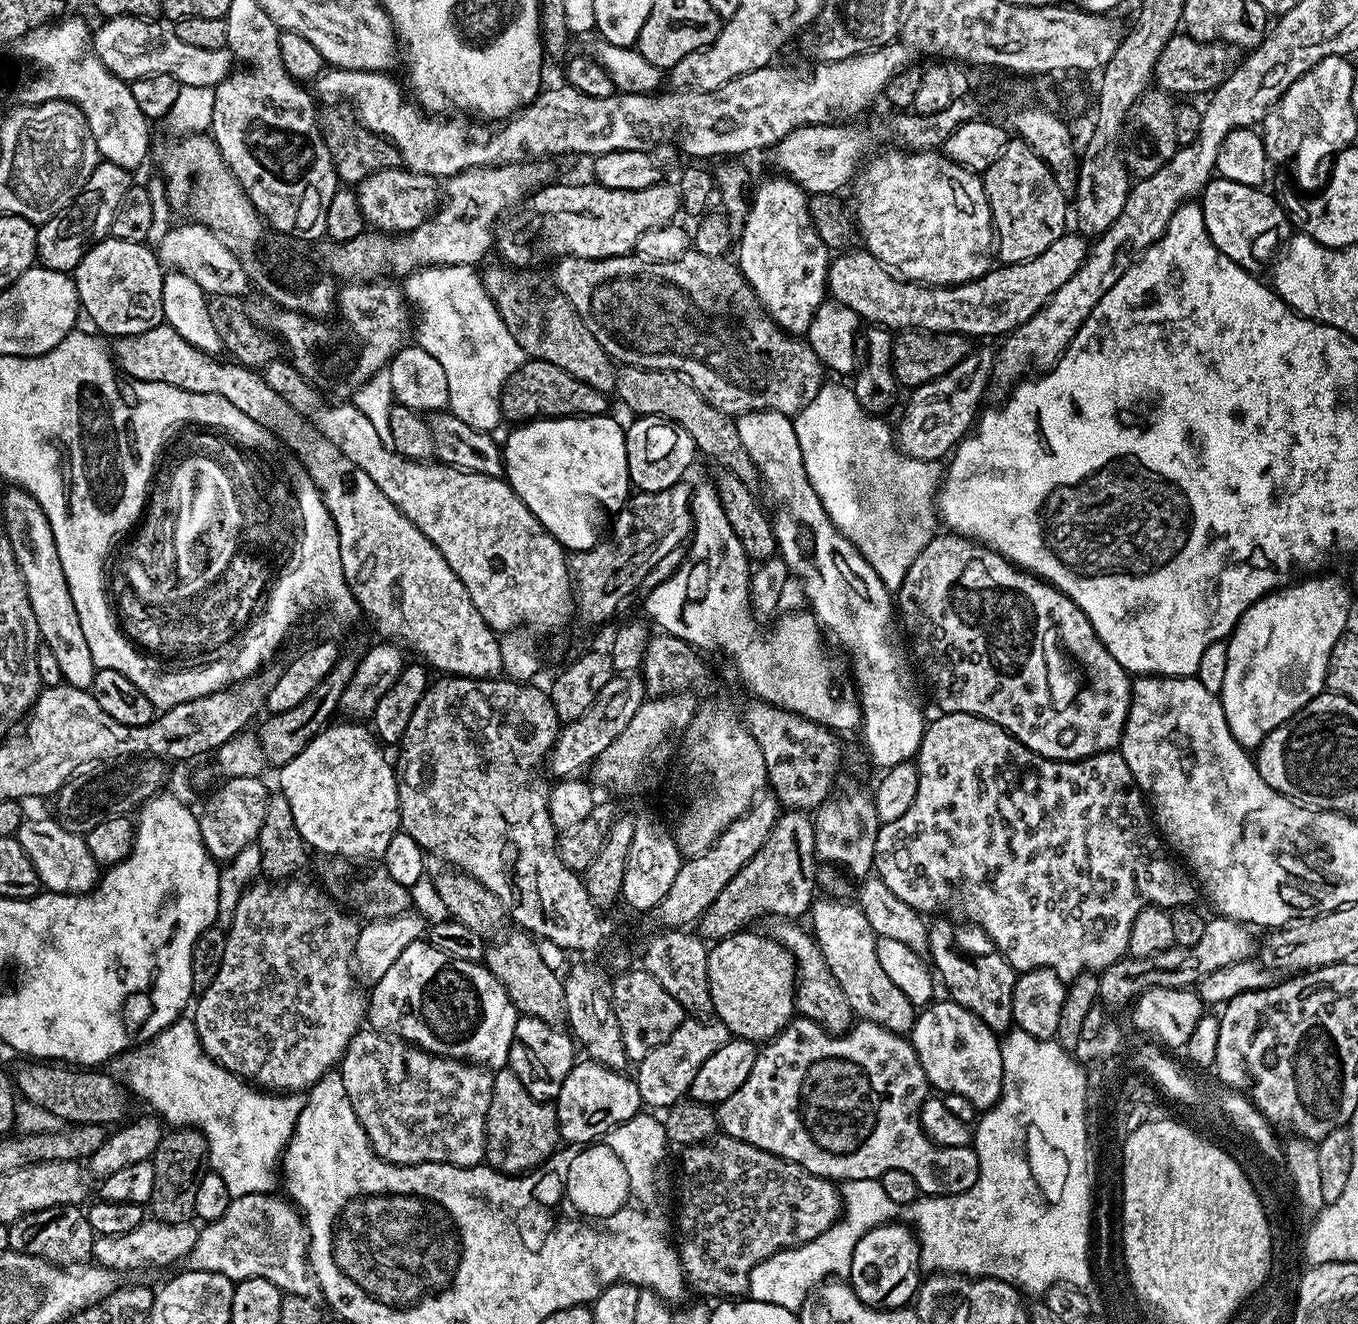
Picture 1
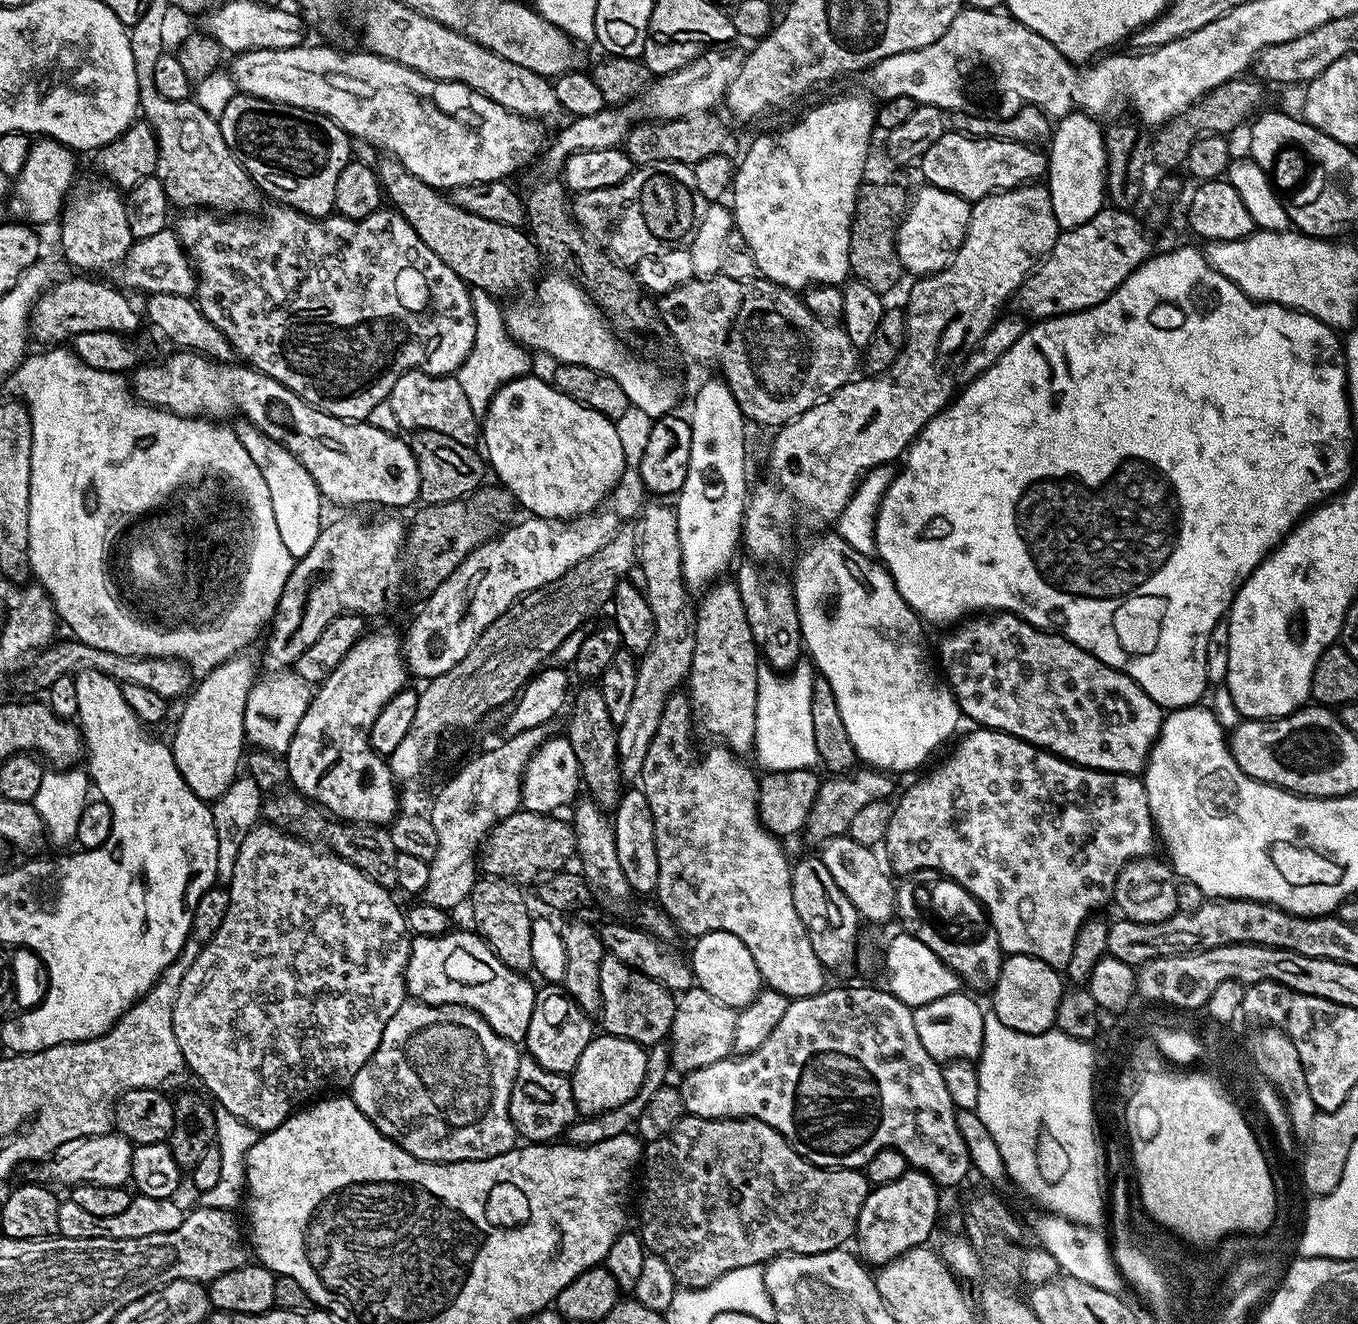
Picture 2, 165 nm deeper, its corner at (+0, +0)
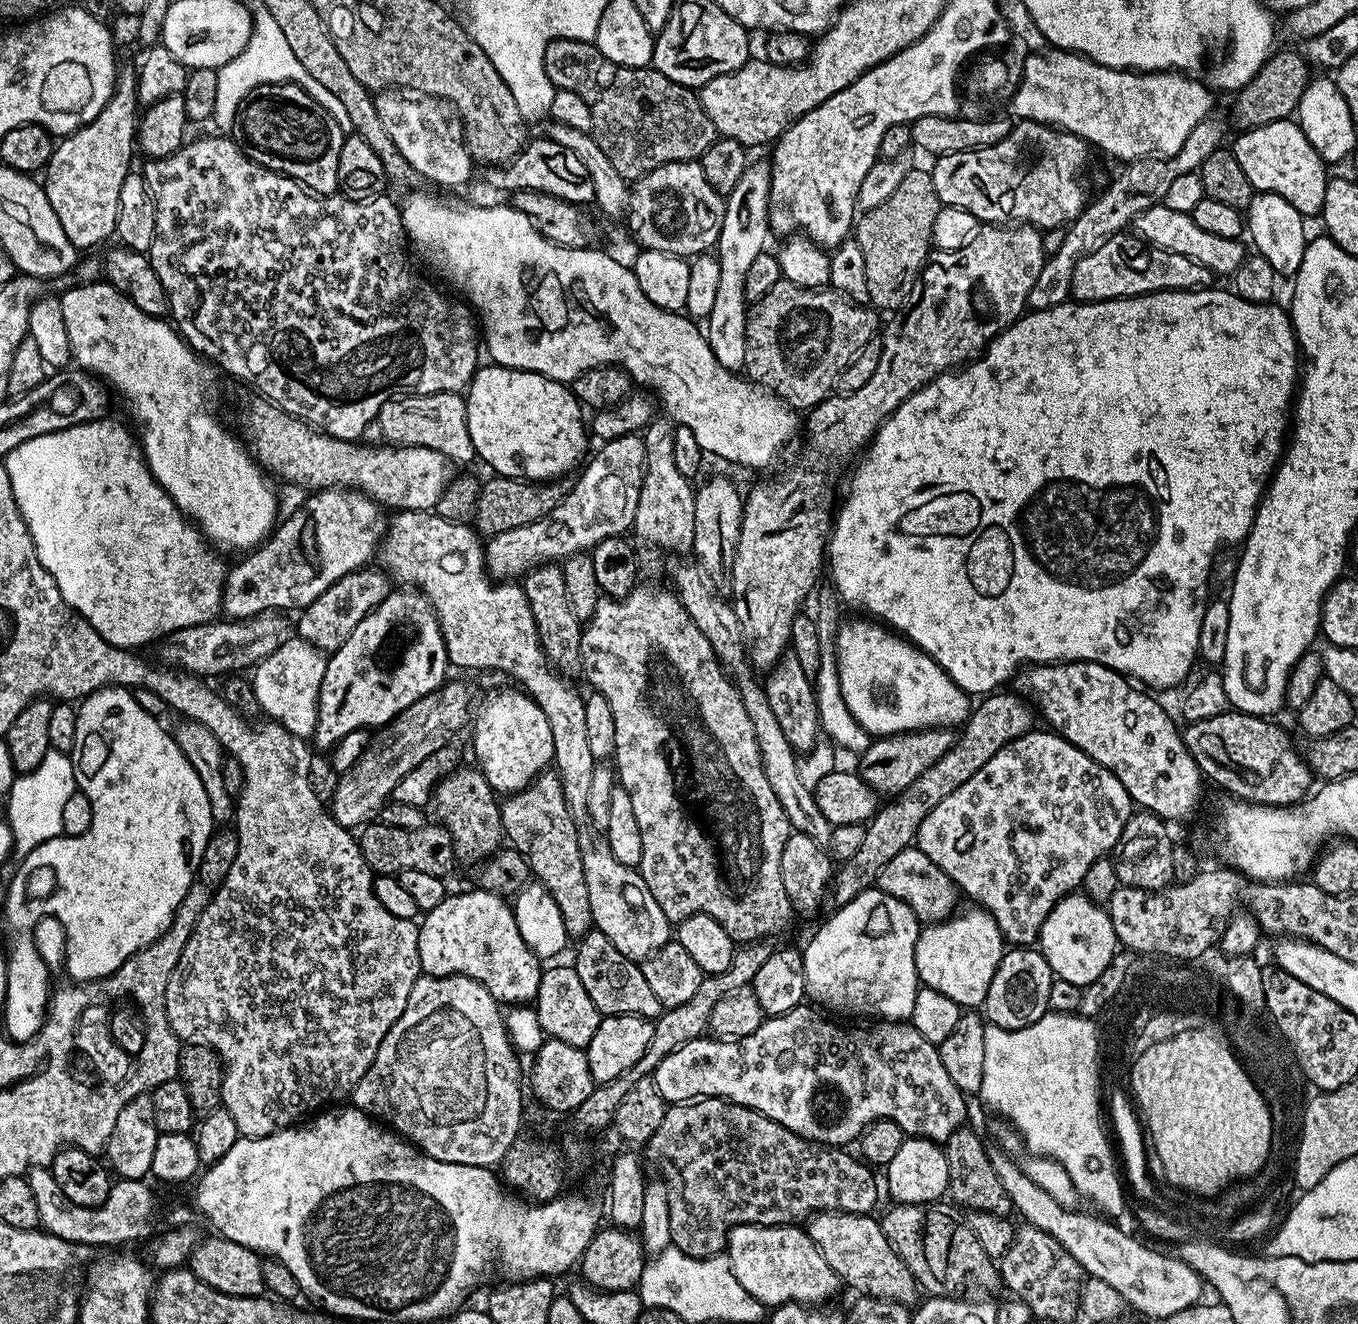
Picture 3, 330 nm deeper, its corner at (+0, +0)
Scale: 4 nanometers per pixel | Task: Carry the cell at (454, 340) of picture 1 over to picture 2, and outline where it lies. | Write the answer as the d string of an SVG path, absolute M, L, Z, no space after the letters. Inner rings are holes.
M475 288L472 293L472 308L475 310L475 338L471 352L457 369L456 377L470 408L477 416L487 412L493 395L504 384L529 373L530 360L527 349L521 347L508 333L504 324L502 308L496 304L495 297L483 288Z

